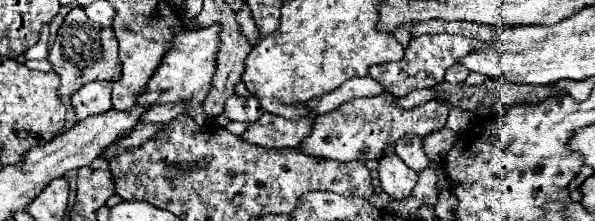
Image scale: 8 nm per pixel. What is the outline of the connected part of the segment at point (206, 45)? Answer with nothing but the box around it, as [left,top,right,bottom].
[138,24,220,124]

